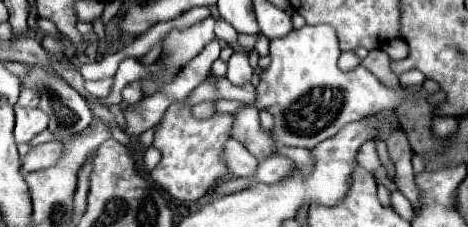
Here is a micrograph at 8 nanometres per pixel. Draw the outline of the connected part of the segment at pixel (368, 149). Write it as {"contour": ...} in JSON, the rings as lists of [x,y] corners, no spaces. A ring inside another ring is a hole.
{"contour":[[[368,140],[360,146],[358,164],[364,166],[368,172],[374,172],[380,166],[380,160],[378,160],[378,154],[376,154],[376,144],[372,140]]]}

